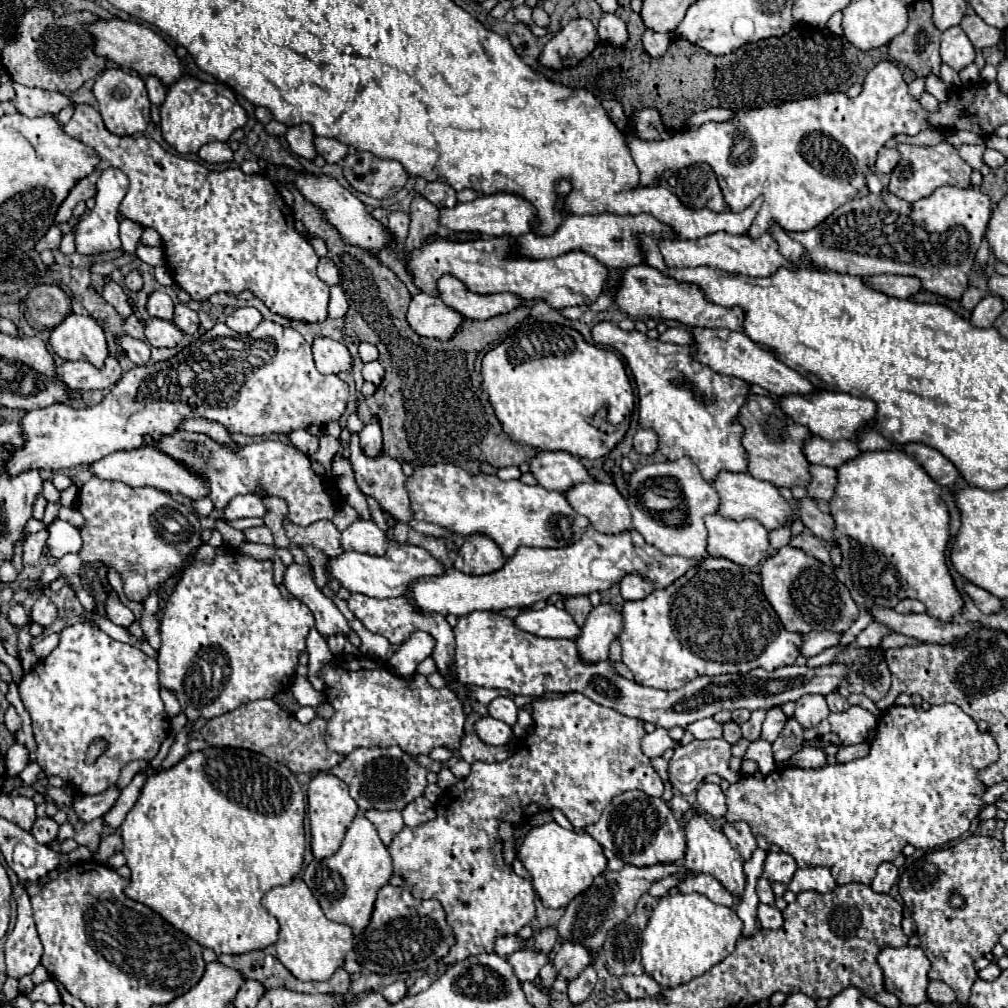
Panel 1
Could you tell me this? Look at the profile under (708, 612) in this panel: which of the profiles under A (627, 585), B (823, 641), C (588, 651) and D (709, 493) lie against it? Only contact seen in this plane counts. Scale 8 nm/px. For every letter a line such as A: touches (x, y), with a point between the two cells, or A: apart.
A: touches (641, 598)
B: touches (799, 644)
C: touches (621, 624)
D: touches (702, 561)

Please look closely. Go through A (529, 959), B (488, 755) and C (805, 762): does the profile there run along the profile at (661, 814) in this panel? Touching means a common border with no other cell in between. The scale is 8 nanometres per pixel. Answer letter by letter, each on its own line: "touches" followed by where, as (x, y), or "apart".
A: apart
B: apart
C: apart

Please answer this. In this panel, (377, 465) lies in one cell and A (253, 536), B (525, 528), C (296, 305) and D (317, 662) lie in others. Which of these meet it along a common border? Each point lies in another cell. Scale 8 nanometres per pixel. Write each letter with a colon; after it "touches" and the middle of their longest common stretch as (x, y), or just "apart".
A: apart
B: touches (408, 496)
C: apart
D: apart

